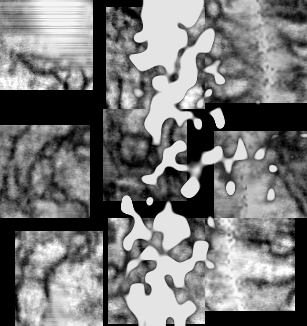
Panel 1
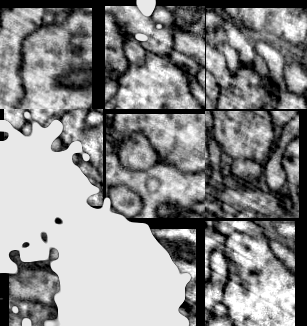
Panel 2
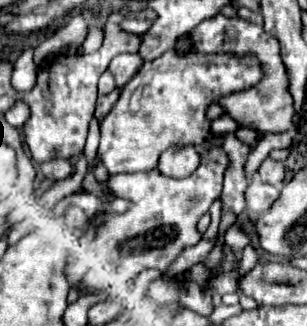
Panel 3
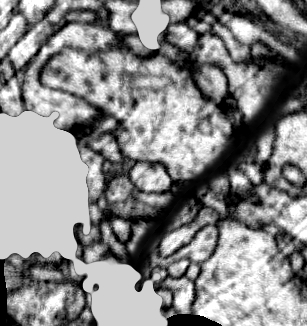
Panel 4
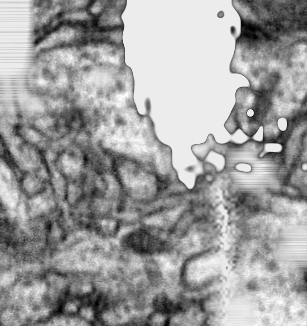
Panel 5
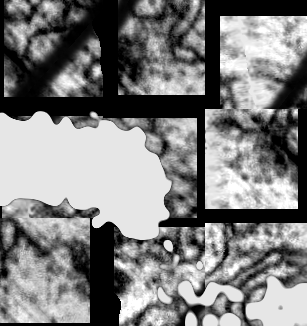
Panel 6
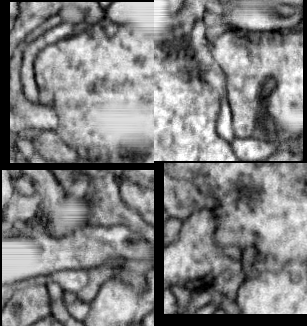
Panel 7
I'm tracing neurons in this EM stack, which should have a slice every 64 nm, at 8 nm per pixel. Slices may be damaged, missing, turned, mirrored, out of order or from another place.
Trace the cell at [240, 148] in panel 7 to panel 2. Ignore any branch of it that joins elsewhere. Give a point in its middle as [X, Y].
[245, 171]

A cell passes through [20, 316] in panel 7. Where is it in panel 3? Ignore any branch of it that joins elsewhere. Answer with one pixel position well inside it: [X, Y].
[274, 284]

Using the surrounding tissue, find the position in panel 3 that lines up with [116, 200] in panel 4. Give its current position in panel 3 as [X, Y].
[210, 194]

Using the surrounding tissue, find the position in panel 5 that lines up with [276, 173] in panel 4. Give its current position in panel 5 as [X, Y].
[296, 182]

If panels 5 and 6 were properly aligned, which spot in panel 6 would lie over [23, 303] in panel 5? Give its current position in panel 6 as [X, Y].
[154, 325]

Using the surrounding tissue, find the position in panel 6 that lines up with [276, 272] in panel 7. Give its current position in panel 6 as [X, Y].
[36, 264]

